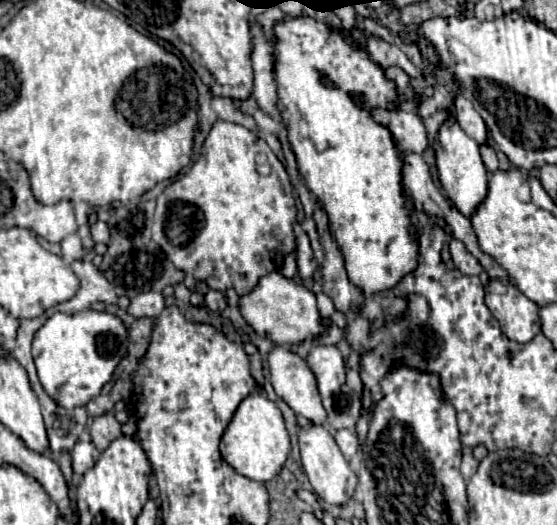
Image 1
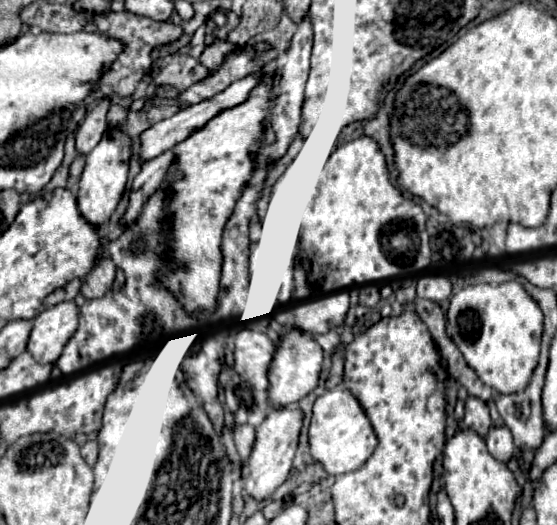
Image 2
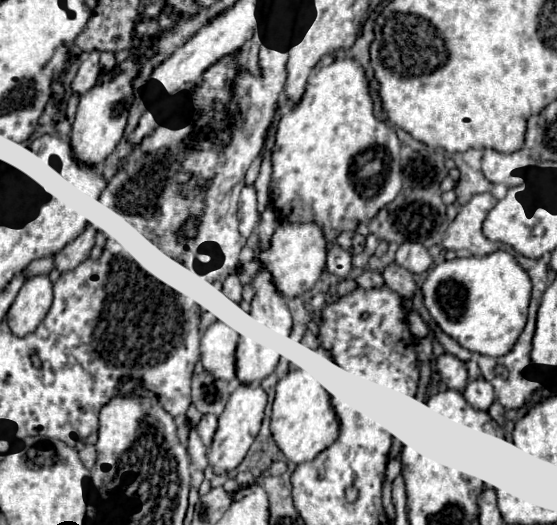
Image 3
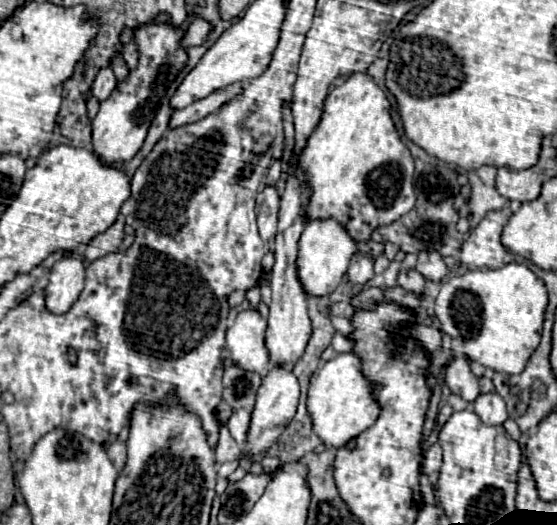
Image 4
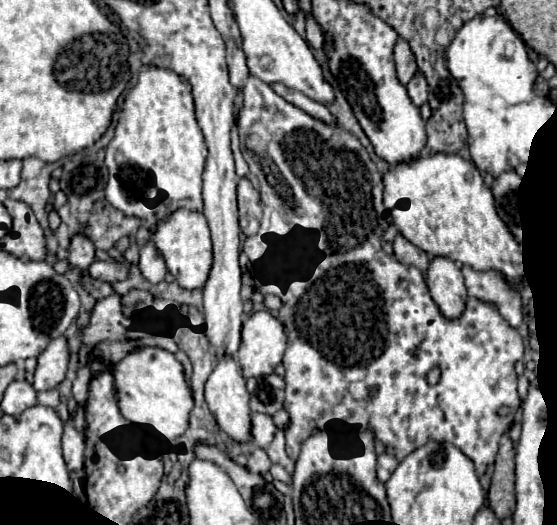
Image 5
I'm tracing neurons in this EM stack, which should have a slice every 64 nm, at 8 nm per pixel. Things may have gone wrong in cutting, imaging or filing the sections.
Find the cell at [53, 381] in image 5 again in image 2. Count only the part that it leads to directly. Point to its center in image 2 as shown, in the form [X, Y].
[477, 417]

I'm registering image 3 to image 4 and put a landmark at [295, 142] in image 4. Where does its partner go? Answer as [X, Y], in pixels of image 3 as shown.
[280, 126]

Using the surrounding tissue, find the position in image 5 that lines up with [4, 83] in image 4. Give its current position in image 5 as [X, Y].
[518, 99]

